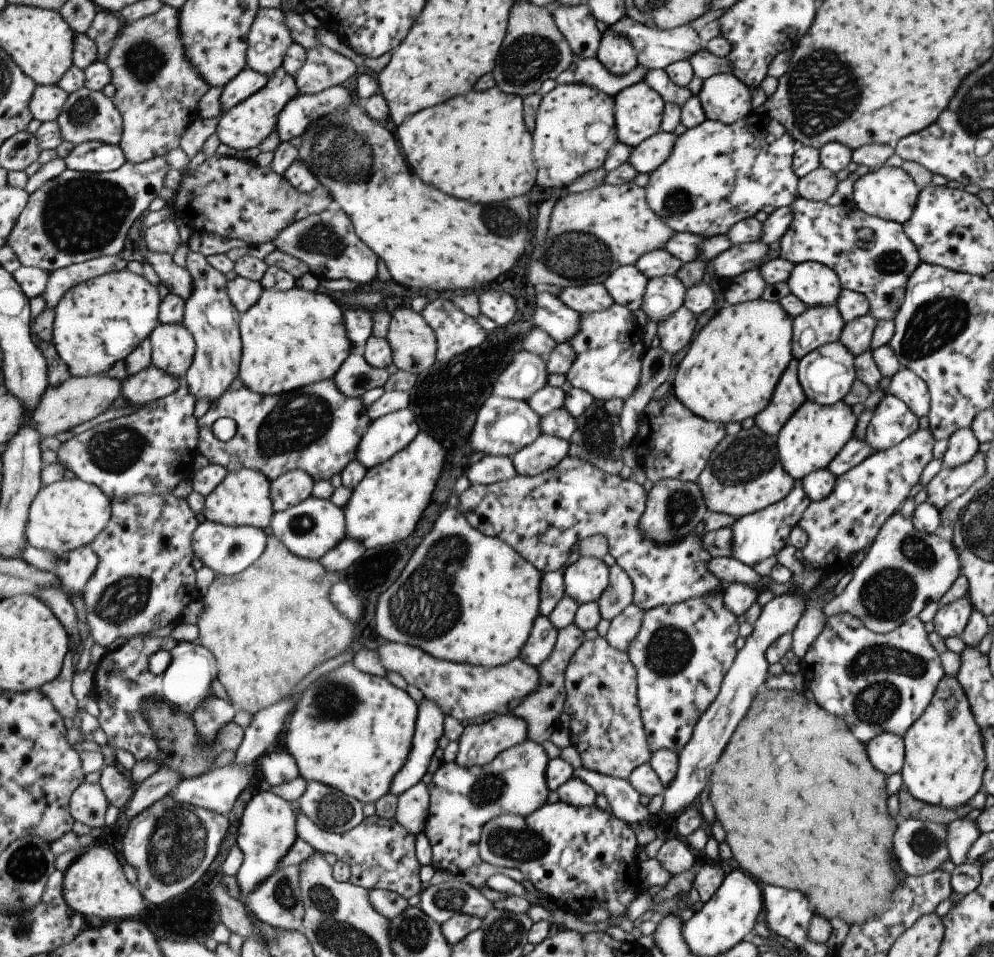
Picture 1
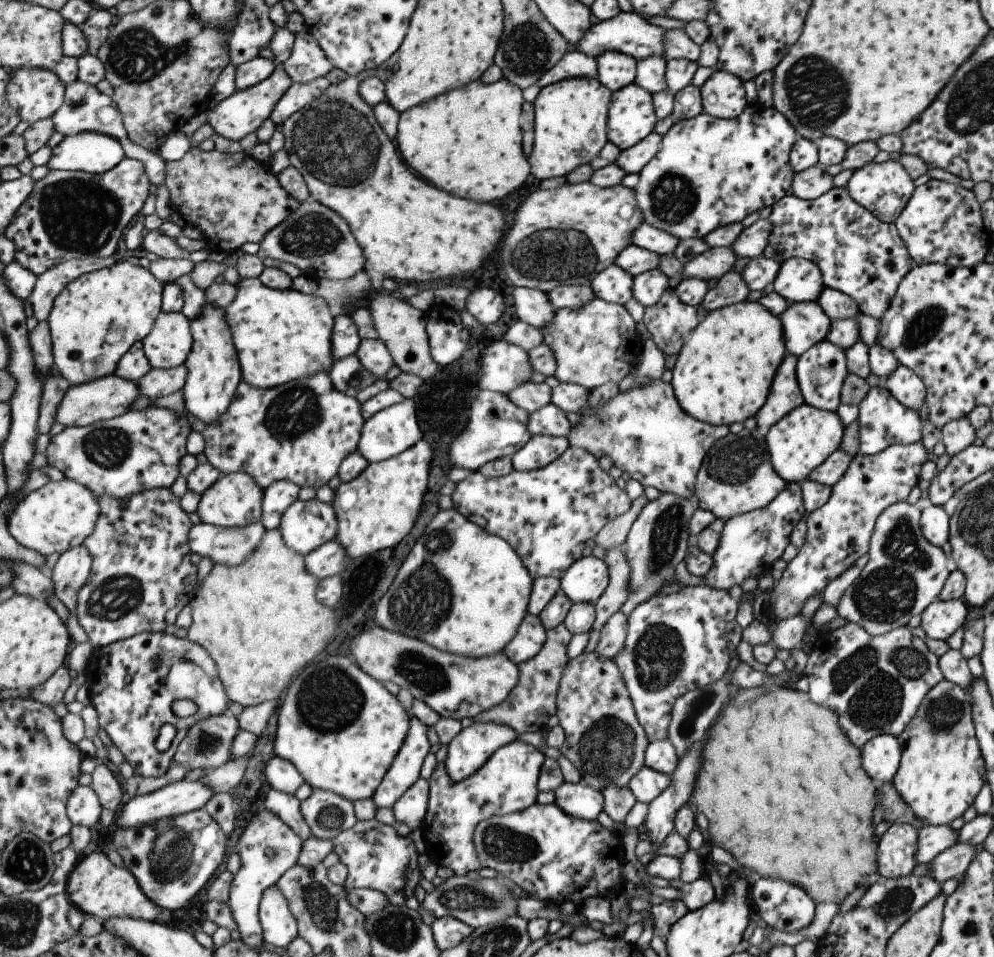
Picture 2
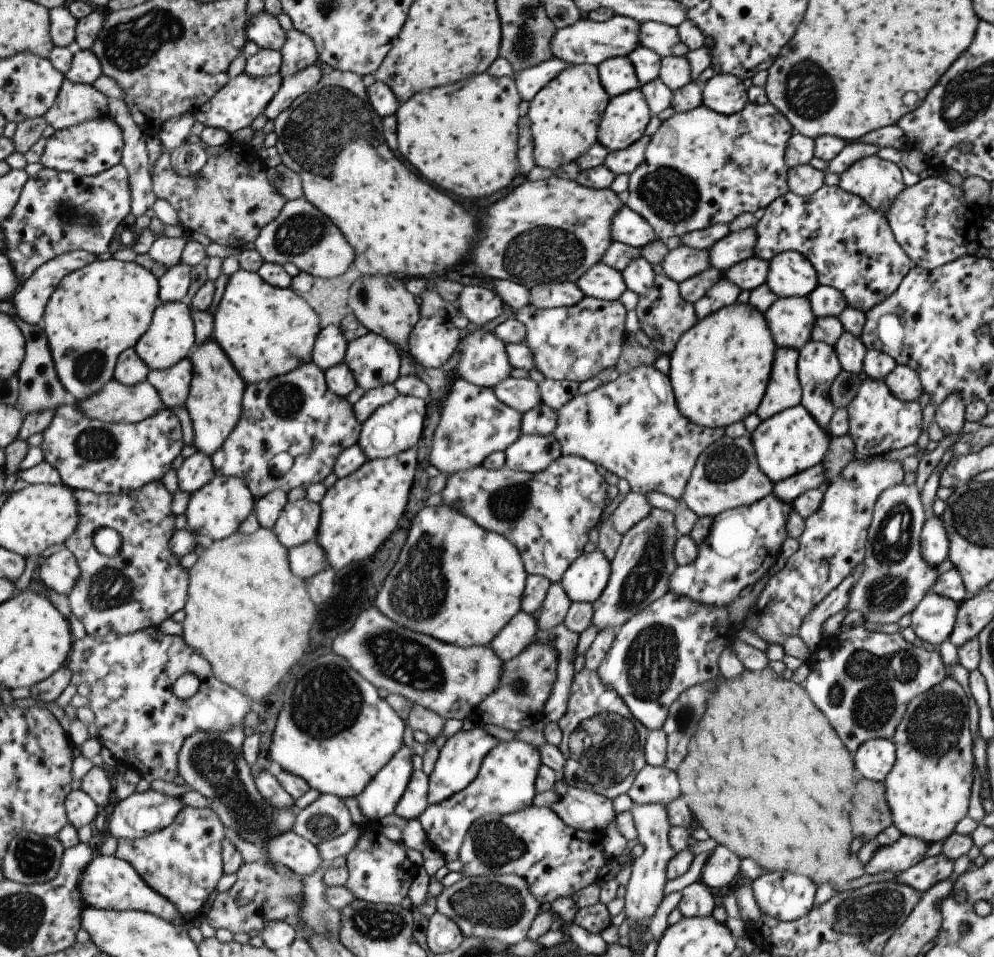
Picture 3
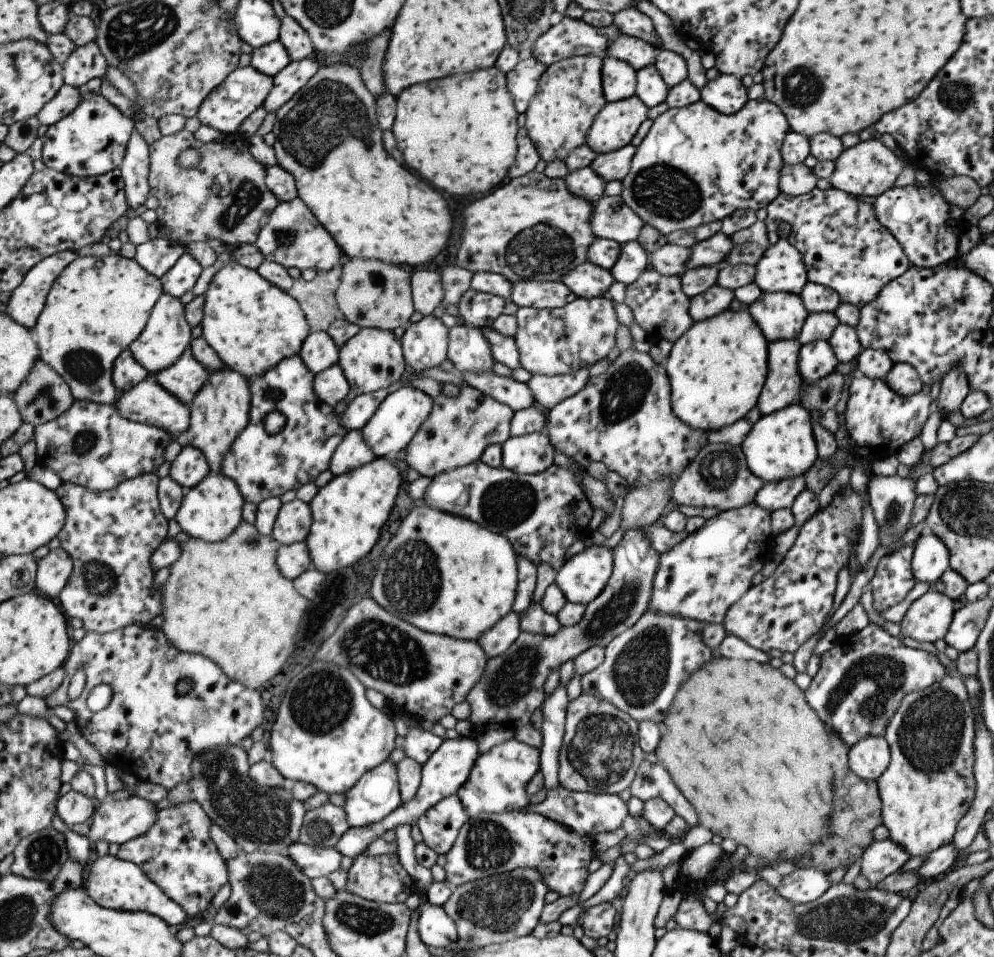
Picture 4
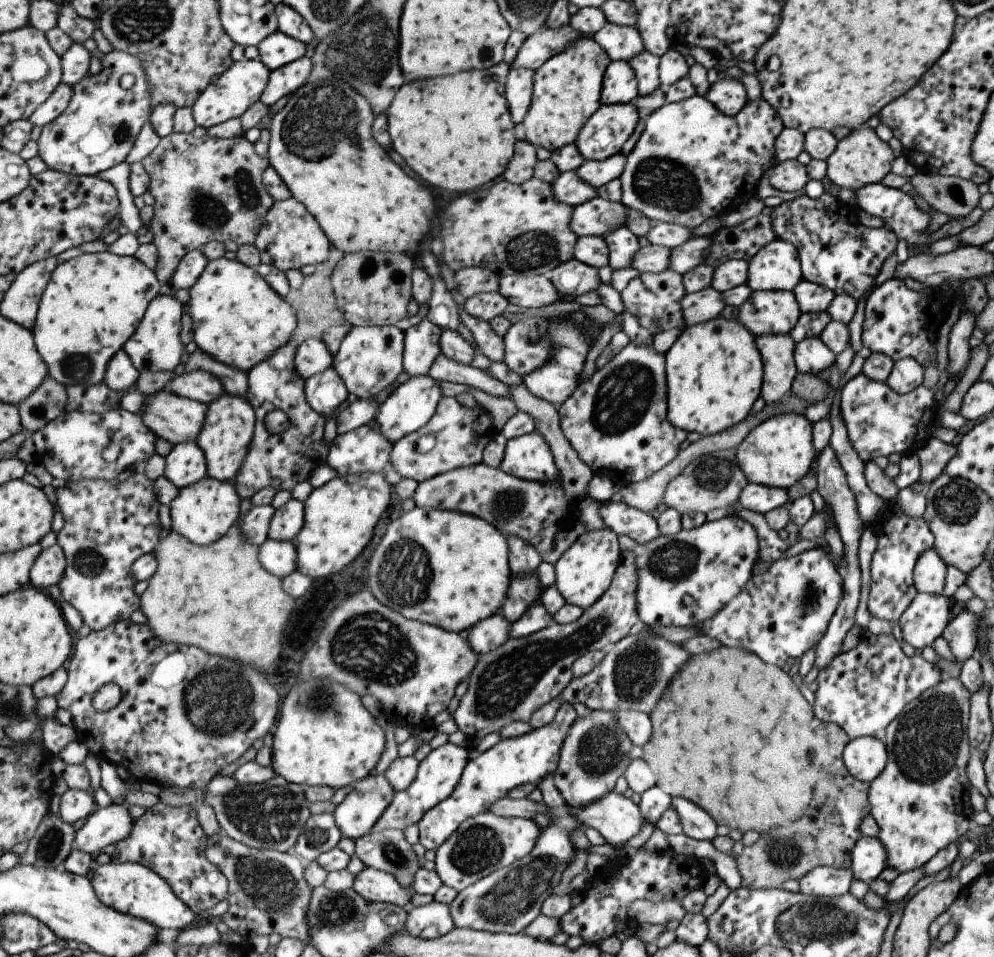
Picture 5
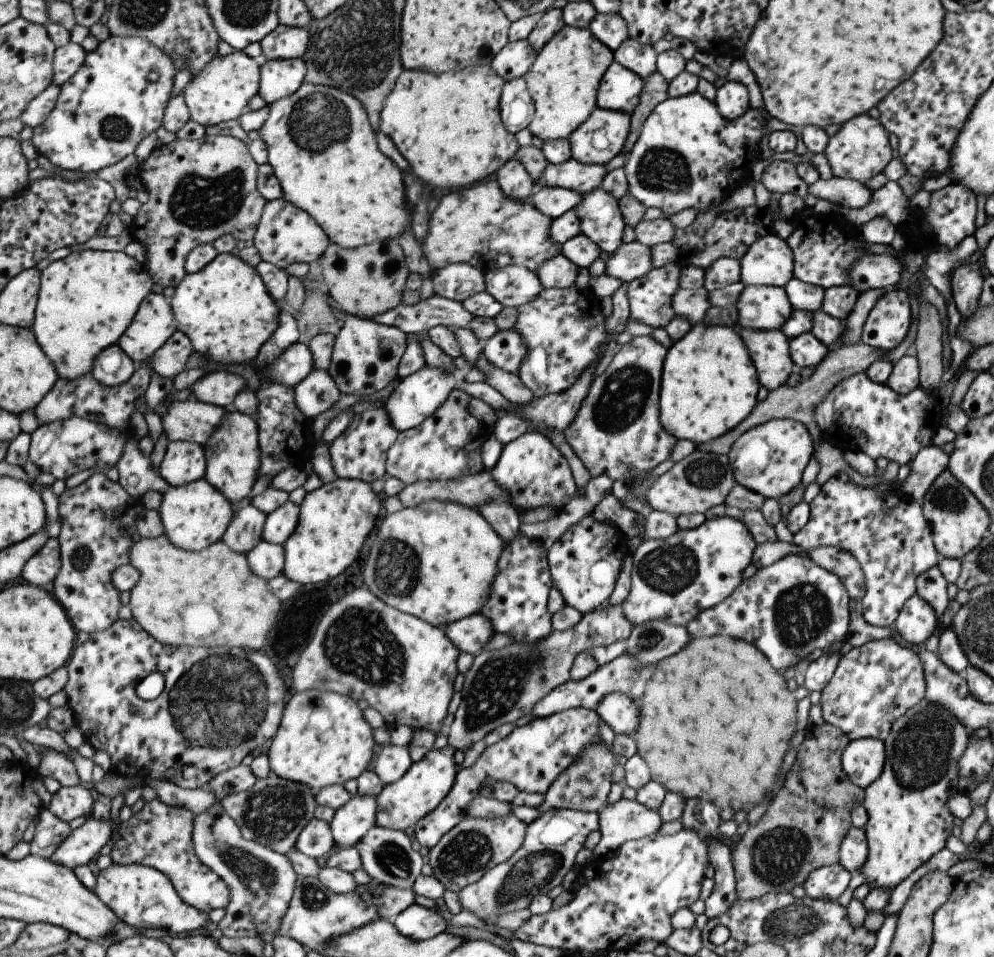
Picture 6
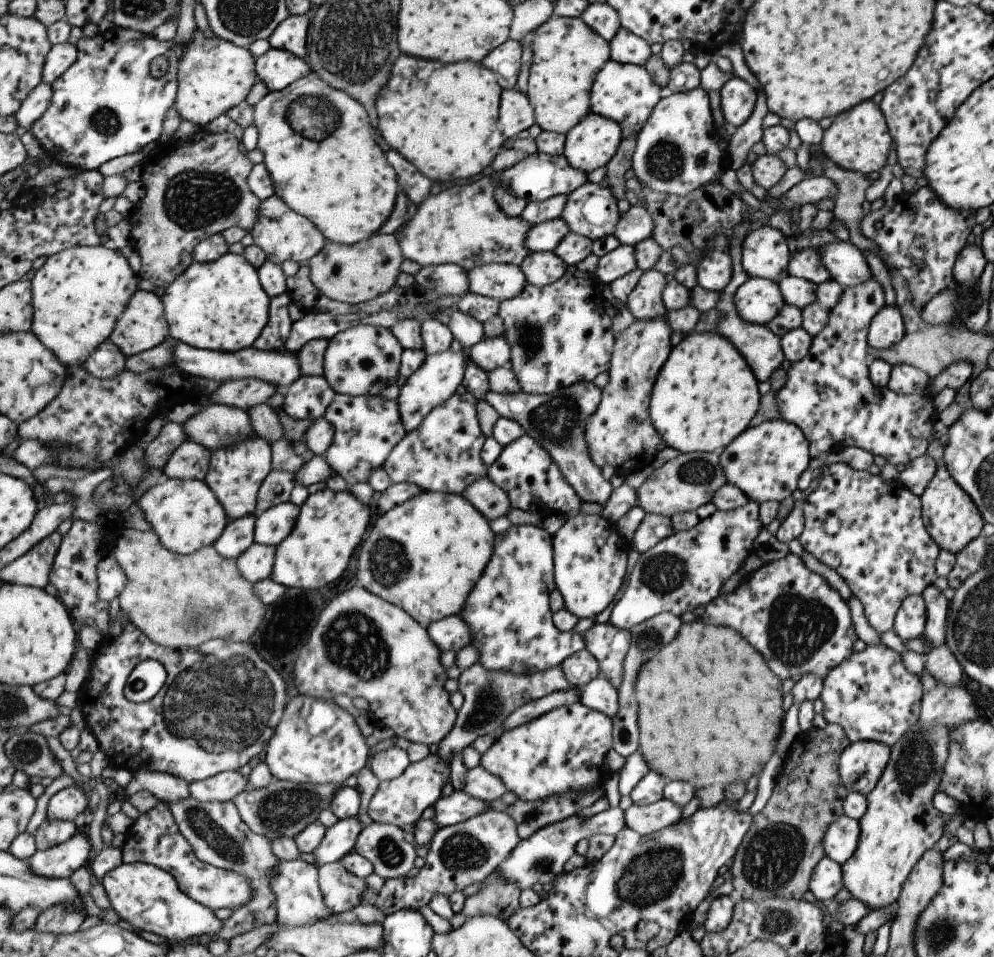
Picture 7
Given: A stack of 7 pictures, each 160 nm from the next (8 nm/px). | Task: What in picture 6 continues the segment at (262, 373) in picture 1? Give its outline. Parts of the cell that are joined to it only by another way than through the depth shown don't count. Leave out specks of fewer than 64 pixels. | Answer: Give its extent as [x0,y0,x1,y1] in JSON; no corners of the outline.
[171,253,280,365]

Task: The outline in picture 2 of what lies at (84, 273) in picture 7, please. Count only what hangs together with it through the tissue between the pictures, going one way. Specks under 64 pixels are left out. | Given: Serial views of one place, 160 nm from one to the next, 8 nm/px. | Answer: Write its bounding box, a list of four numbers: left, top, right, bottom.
[48,261,164,385]

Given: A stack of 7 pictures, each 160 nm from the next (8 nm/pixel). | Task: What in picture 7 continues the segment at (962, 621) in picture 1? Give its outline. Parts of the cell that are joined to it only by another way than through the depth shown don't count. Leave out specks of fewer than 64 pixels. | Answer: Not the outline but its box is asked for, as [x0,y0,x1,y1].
[892,595,926,642]

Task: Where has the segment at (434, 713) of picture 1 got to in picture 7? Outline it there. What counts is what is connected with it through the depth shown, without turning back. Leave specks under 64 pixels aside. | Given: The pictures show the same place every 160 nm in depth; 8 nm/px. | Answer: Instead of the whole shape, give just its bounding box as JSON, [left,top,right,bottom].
[313,817,363,868]

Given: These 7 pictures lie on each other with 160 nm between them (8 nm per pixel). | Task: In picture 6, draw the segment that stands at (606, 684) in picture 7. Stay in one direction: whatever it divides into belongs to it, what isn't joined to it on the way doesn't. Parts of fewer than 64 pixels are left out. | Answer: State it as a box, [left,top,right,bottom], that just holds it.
[594,693,639,736]

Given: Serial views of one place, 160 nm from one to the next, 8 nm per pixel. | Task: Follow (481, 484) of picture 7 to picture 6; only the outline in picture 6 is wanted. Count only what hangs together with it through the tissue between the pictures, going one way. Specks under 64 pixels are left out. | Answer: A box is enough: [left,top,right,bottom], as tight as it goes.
[475,501,520,544]

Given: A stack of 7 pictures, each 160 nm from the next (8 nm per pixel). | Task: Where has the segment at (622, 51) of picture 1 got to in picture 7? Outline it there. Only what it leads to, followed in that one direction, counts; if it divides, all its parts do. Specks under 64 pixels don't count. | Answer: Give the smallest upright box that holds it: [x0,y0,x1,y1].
[589,58,665,138]

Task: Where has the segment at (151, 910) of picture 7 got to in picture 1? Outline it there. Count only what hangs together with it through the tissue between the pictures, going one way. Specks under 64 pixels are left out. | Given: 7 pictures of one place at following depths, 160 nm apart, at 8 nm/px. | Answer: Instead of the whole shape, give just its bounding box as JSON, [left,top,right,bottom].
[65,846,145,922]

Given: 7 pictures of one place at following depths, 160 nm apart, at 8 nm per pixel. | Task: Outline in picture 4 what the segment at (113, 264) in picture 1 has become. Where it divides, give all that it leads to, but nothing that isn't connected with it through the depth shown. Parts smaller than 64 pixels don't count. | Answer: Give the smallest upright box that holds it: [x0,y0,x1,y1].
[7,250,78,330]

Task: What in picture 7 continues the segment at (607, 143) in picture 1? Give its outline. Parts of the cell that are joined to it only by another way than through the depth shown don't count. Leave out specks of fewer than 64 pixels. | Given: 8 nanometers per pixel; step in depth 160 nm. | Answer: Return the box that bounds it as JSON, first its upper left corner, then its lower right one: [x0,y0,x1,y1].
[525,17,610,136]

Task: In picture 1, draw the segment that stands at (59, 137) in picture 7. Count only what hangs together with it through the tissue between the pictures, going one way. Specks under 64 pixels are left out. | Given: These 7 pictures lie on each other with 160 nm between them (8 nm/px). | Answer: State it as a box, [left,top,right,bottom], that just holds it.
[65,141,128,173]

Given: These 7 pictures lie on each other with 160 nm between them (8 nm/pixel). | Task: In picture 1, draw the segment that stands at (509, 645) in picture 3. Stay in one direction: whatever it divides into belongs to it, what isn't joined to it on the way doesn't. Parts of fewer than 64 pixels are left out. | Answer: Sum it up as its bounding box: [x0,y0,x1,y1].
[517,615,557,667]

